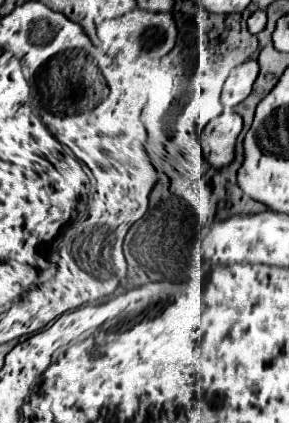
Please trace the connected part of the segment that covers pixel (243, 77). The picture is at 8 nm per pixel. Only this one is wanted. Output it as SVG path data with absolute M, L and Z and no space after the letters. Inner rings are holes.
M247 60L247 62L239 64L237 68L233 68L233 72L229 74L229 78L223 84L221 104L227 110L241 104L251 94L251 88L253 88L257 74L259 74L259 64L255 60Z

